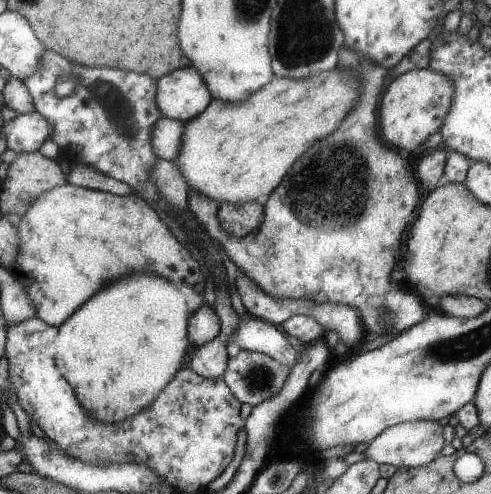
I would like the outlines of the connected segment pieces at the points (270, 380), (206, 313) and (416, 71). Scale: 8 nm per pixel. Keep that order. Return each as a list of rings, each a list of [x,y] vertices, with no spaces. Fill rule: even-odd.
[[[239,349],[235,356],[227,357],[221,380],[240,403],[254,407],[281,390],[289,371],[289,366],[269,356]]]
[[[206,303],[201,304],[187,320],[190,347],[203,346],[219,334],[220,320],[213,308]]]
[[[425,64],[424,68],[410,65],[407,71],[400,73],[387,84],[385,92],[380,96],[381,104],[377,113],[381,138],[385,144],[390,144],[399,150],[416,152],[428,136],[441,128],[451,106],[451,96],[453,86],[449,76],[433,72]]]

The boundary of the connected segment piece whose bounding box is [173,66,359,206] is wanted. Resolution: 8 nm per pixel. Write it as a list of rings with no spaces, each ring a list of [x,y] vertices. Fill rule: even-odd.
[[[335,66],[331,72],[305,80],[273,76],[269,84],[265,84],[257,92],[252,92],[251,96],[241,102],[211,99],[201,114],[185,123],[181,146],[173,164],[188,184],[188,188],[213,200],[216,206],[262,201],[279,186],[283,175],[311,146],[311,142],[329,136],[339,126],[341,120],[347,116],[347,111],[355,106],[357,86],[359,82],[355,72],[339,72]]]

